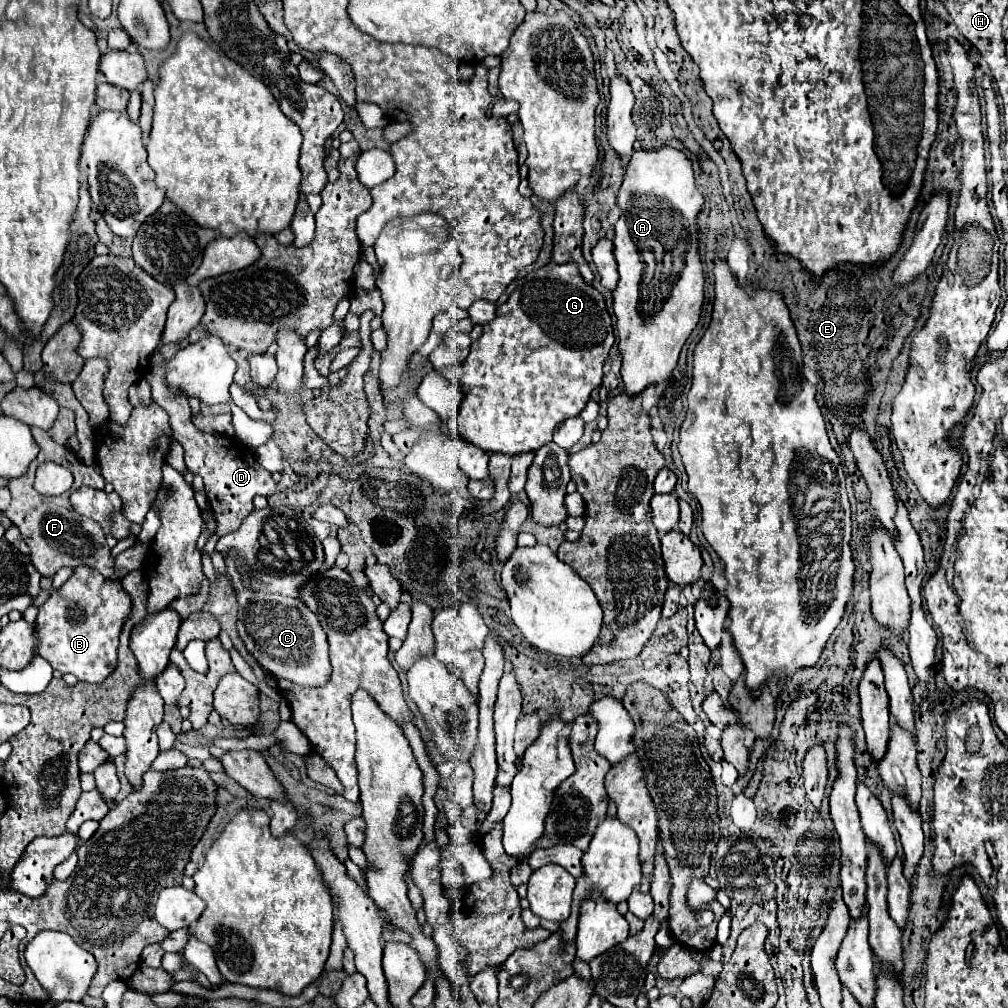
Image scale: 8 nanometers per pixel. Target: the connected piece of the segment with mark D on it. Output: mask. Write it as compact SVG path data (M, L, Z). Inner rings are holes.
M165 363L163 365L153 365L149 367L149 371L145 373L145 379L151 385L153 391L153 401L163 407L169 415L169 423L171 423L171 431L173 431L173 439L179 441L185 449L185 465L191 473L201 475L203 483L205 483L205 493L209 499L209 505L215 513L215 521L217 521L217 529L215 535L223 537L231 531L235 531L241 521L247 517L249 511L253 511L253 497L255 495L273 495L277 491L275 481L271 479L271 473L265 471L259 463L257 463L257 455L251 447L247 447L245 443L237 441L237 439L229 439L229 437L221 437L221 435L209 435L203 433L199 427L193 425L191 421L192 410L188 399L185 397L177 397L173 393L169 393L169 389L165 389Z

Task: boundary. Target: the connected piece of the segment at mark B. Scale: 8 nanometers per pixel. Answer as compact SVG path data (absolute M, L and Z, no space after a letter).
M77 567L73 575L59 589L55 589L49 595L49 599L39 607L39 613L35 619L35 635L39 645L35 647L35 655L49 661L53 669L75 675L79 681L101 683L117 667L119 635L129 615L131 615L131 597L123 591L121 581L105 579L101 573L97 573L91 567Z

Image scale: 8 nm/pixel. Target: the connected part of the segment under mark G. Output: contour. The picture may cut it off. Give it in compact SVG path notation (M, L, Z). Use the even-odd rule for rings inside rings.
M567 261L567 263L561 263L561 265L549 265L549 267L543 267L543 269L537 269L537 271L531 271L527 273L525 277L517 279L517 285L513 289L513 293L509 295L509 299L497 307L497 317L489 323L483 325L483 335L471 343L471 351L469 351L469 357L467 361L461 365L461 367L451 367L451 369L443 369L441 375L447 377L449 381L457 383L463 387L463 393L465 393L465 399L463 399L463 407L459 411L459 425L461 425L461 431L459 431L459 437L463 437L465 441L477 445L483 451L489 451L489 453L505 453L505 455L517 455L517 453L527 453L527 451L537 451L539 447L547 445L553 437L553 431L569 417L577 417L583 407L587 405L589 401L589 395L595 387L601 385L601 379L603 379L603 363L609 355L609 349L613 345L615 337L613 337L613 327L611 327L611 317L605 309L605 299L603 295L587 285L583 281L583 277L579 275L577 271L577 263L573 261Z

